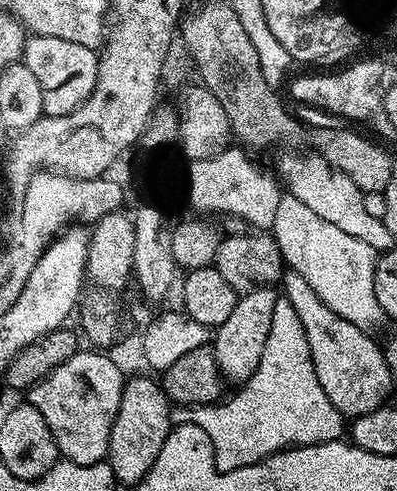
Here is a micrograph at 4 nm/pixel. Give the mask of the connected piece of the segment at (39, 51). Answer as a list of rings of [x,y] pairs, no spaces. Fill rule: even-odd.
[[[51,35],[26,36],[21,61],[35,74],[39,91],[43,93],[43,114],[46,117],[71,115],[91,95],[97,78],[98,54],[83,47],[83,43],[71,43],[67,39],[54,39]]]

